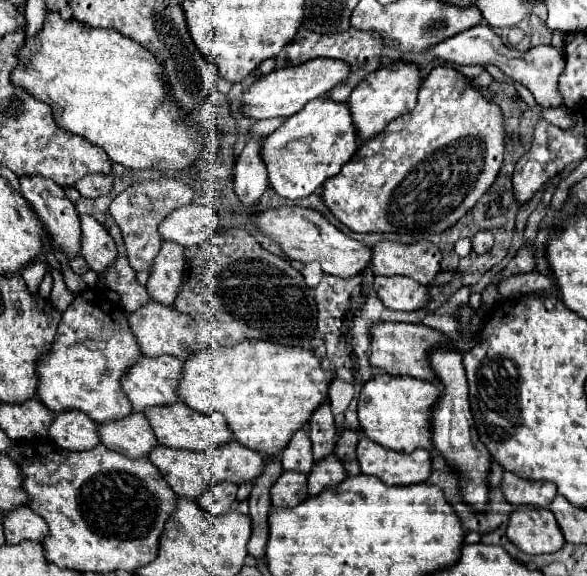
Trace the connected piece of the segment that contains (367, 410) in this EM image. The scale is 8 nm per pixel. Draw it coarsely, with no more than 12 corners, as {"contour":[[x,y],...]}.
{"contour":[[379,373],[361,389],[361,435],[385,449],[433,453],[439,389]]}

